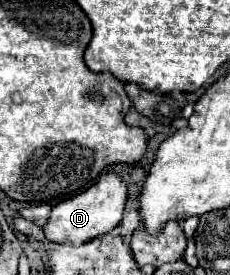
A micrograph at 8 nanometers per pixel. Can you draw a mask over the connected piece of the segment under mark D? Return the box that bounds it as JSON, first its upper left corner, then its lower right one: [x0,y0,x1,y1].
[44,172,128,246]

